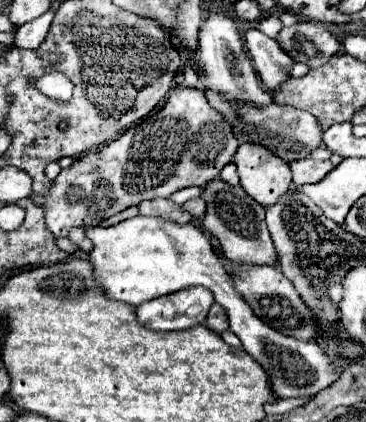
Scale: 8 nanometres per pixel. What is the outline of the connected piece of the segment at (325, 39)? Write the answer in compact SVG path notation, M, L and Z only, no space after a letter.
M302 21L292 27L284 27L276 41L296 63L306 63L310 69L324 65L340 51L338 37L316 21Z

